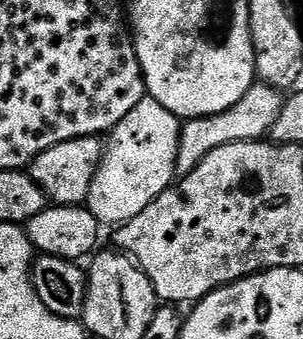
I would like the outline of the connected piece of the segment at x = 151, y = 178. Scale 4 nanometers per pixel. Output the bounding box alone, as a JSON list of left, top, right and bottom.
[88,96,182,227]

